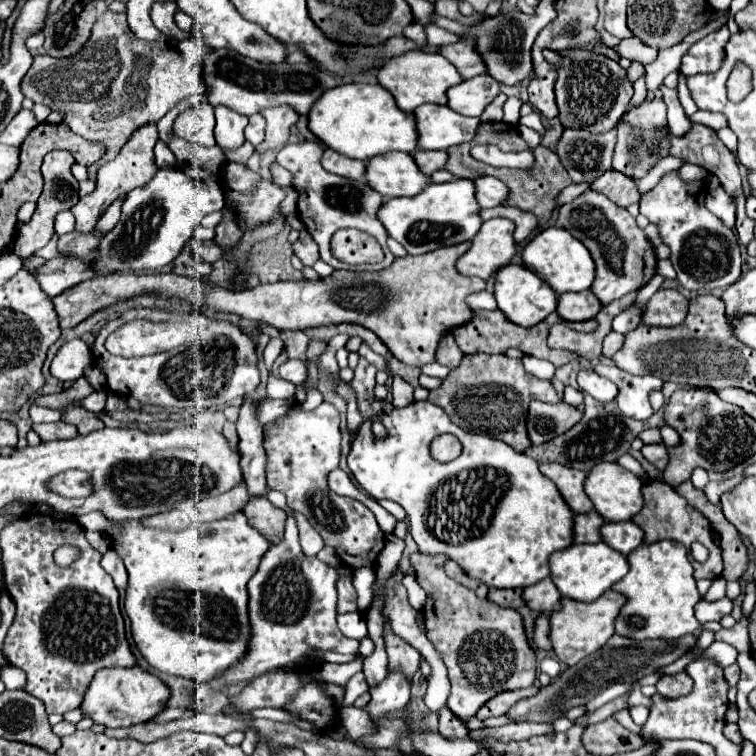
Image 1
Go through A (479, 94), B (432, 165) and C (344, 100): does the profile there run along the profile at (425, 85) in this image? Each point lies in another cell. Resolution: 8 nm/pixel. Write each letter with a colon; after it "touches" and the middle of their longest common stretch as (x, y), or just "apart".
A: touches (449, 88)
B: apart
C: touches (393, 97)

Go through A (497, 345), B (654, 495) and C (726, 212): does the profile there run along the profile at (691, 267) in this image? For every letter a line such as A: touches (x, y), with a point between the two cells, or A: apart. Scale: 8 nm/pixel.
A: apart
B: apart
C: touches (715, 214)

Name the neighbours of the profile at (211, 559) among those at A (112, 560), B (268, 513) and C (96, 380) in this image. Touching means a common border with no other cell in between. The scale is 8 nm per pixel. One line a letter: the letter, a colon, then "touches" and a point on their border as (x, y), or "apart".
A: touches (124, 564)
B: touches (255, 528)
C: apart

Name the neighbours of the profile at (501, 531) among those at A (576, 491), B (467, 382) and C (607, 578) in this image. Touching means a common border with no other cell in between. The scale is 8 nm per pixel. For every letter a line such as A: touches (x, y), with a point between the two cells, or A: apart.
A: touches (557, 489)
B: touches (473, 432)
C: touches (555, 552)

